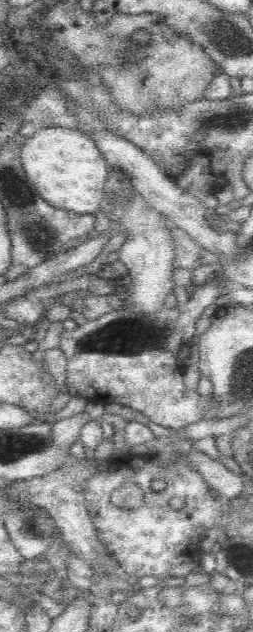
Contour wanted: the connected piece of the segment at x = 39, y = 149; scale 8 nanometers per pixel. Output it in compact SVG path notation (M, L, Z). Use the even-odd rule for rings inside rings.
M47 127L37 131L21 147L21 165L41 197L57 209L73 211L77 215L95 215L101 211L101 203L107 199L105 183L109 163L97 151L95 141L81 131L67 131L63 127Z

